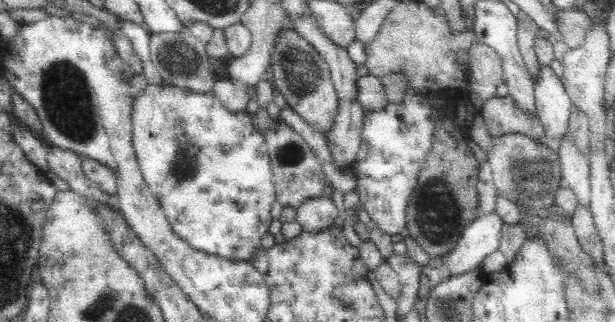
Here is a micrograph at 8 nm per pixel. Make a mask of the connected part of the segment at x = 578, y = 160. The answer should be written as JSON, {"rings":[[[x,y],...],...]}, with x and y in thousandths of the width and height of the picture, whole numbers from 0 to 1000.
{"rings":[[[925,419],[907,466],[915,575],[937,609],[938,640],[958,646],[961,621],[959,519],[950,466],[933,450]]]}

